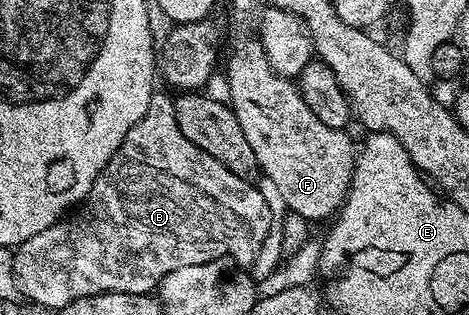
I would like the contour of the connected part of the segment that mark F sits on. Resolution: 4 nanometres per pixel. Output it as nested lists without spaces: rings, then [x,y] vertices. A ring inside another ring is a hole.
[[[255,38],[253,48],[241,48],[237,56],[228,53],[227,58],[233,62],[233,68],[226,64],[223,68],[223,75],[230,84],[228,103],[239,118],[239,126],[243,126],[243,134],[247,134],[247,142],[251,145],[251,150],[255,150],[258,169],[276,183],[277,189],[283,194],[288,211],[295,212],[310,222],[325,219],[328,221],[341,211],[345,198],[349,195],[349,188],[353,184],[355,163],[353,140],[348,136],[350,134],[348,131],[323,126],[323,122],[319,122],[319,118],[311,114],[311,106],[303,102],[301,92],[292,79],[280,76],[279,73],[269,76],[272,67],[270,65],[265,68],[268,58],[262,45],[257,48],[260,43],[260,40]]]

